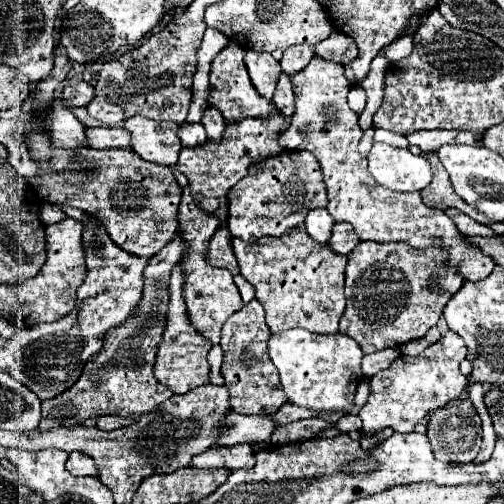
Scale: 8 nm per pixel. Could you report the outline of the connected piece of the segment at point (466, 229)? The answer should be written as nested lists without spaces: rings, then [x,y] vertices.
[[[448,207],[448,209],[446,209],[446,215],[454,221],[454,225],[456,225],[458,231],[460,231],[460,235],[464,235],[464,237],[476,237],[476,235],[492,237],[492,235],[494,235],[488,225],[482,225],[482,223],[474,221],[472,217],[464,215],[462,211],[458,211],[458,209],[454,209],[454,207]]]

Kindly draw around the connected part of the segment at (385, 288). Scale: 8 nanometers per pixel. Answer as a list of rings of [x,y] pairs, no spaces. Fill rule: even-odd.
[[[360,241],[348,255],[344,285],[346,311],[340,319],[340,333],[346,333],[354,341],[358,341],[364,353],[374,353],[386,347],[400,347],[412,339],[420,339],[430,327],[438,323],[444,305],[462,287],[462,283],[464,279],[458,273],[450,273],[450,269],[446,267],[446,249],[438,243],[424,251],[416,251],[404,243],[384,245],[374,241]]]

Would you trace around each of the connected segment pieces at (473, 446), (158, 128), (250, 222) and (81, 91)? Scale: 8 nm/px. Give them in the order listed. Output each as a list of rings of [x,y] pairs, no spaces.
[[[464,399],[464,401],[454,401],[454,403],[448,403],[446,407],[442,409],[436,409],[432,415],[430,415],[430,421],[428,421],[428,439],[430,439],[430,445],[434,449],[434,455],[436,459],[440,459],[442,462],[458,462],[458,463],[470,463],[474,461],[480,451],[480,435],[482,435],[482,427],[480,427],[480,417],[472,405],[470,399]]]
[[[130,117],[124,129],[132,133],[132,149],[144,159],[160,165],[174,165],[182,149],[178,125],[172,121],[152,121],[146,117]]]
[[[284,151],[250,165],[246,177],[238,181],[228,197],[228,231],[242,241],[256,241],[264,235],[280,237],[300,227],[306,213],[328,205],[326,187],[318,161],[308,151]]]
[[[76,83],[76,85],[66,85],[62,89],[62,101],[70,107],[86,107],[88,101],[94,97],[94,87],[90,83]]]

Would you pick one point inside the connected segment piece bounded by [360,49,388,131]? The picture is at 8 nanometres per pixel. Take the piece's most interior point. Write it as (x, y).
(374, 83)

